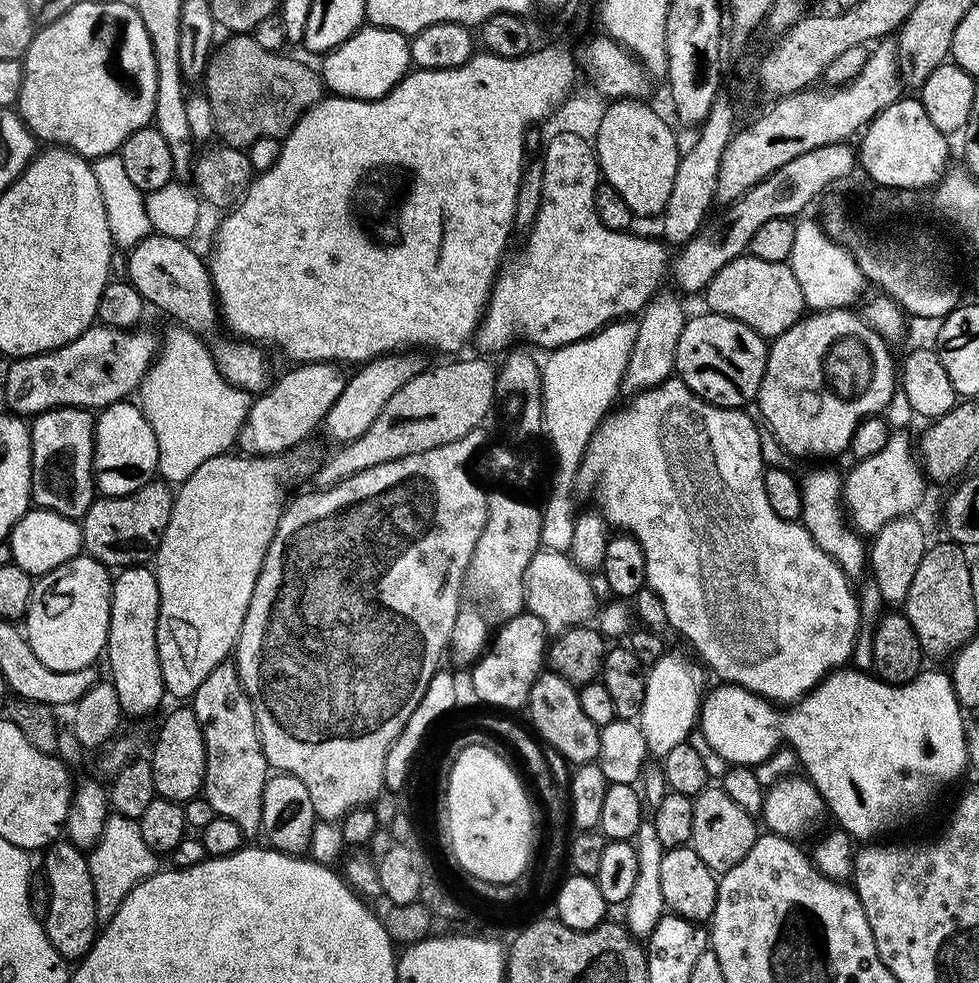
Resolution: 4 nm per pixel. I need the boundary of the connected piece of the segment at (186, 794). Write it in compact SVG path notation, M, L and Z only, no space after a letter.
M191 707L176 708L161 722L150 761L157 797L184 806L188 804L187 800L201 795L206 774L206 746L202 738L202 726L198 726L198 718Z

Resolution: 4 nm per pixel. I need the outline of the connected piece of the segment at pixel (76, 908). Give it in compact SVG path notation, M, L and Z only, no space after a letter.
M67 838L49 844L43 849L42 856L44 876L48 879L48 913L42 916L44 932L50 938L50 946L58 950L64 961L79 962L94 946L100 924L88 856Z

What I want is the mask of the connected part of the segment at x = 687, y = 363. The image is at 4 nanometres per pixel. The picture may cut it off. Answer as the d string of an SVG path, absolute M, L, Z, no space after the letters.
M694 315L678 339L675 375L697 396L719 408L743 409L760 395L769 345L750 326L729 316Z

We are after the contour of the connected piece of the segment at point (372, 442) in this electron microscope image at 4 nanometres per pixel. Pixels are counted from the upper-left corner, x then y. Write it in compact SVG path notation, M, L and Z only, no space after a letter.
M452 358L449 364L436 364L425 367L424 371L419 372L414 378L410 378L410 382L406 382L406 386L402 386L402 390L398 390L398 394L390 397L390 402L386 402L386 406L382 406L382 414L378 414L378 418L374 418L374 426L370 426L370 430L366 430L366 434L362 434L358 439L351 440L349 444L339 447L336 451L336 480L345 480L362 470L370 470L370 466L378 466L382 462L394 462L398 458L406 458L410 454L418 454L422 450L434 450L434 446L446 446L446 442L454 442L458 438L462 438L466 434L477 431L481 427L480 423L488 416L488 411L492 408L492 395L497 395L496 386L497 365L491 364L488 360L456 360L460 358Z

